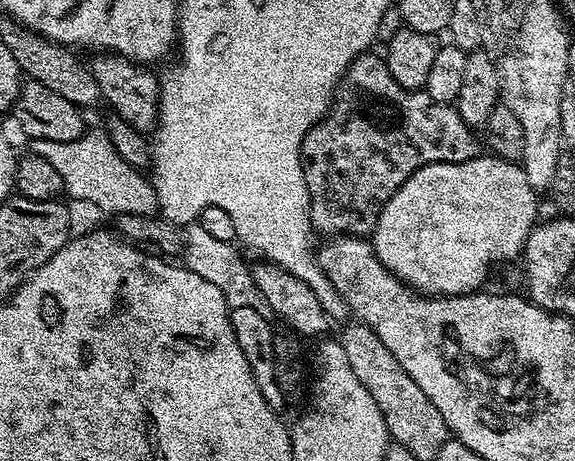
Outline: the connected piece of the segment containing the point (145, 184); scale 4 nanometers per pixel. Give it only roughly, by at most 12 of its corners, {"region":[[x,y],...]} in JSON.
{"region":[[104,128],[34,139],[71,195],[113,215],[158,210],[151,181]]}

